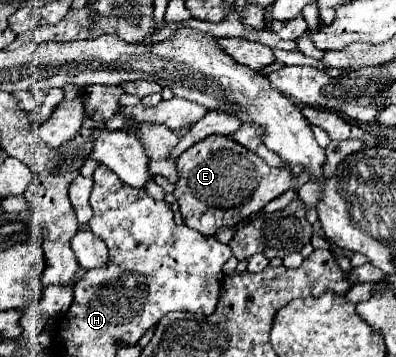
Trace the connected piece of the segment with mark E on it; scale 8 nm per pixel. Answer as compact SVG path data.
M208 135L176 159L178 181L174 197L180 205L184 225L214 235L220 227L238 225L254 217L266 203L288 189L294 189L294 177L284 169L274 169L258 155L232 141L228 135Z

